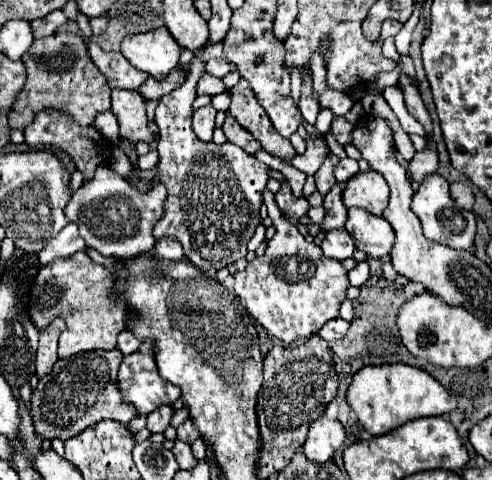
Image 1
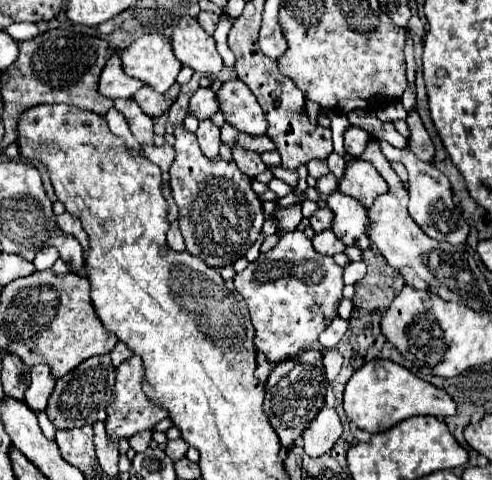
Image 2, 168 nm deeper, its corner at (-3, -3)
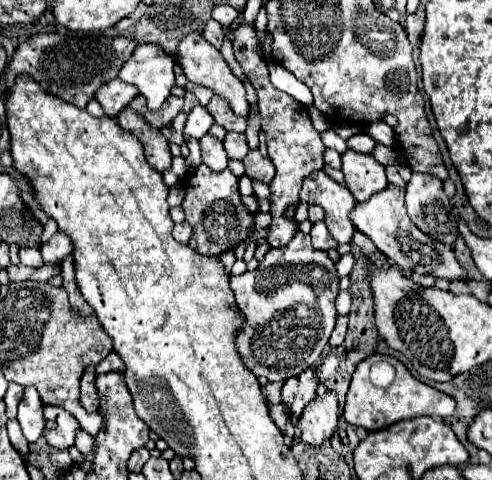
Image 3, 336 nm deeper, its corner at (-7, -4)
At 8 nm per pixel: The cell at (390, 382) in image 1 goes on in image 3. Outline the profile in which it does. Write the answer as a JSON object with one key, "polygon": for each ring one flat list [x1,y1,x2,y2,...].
{"polygon":[[370,356,366,360,362,360,358,366,356,366,356,372,352,376,352,384,350,384,350,390,348,390,348,396,346,396,346,406,344,406,344,418,348,424,352,426,362,426,366,428,368,432,376,432,376,430,382,430,394,422,400,422,400,420,408,420,408,418,414,418,414,416,432,416,432,418,448,418,452,416,454,408,456,408,456,402,452,396,416,380,408,368,398,362,394,358,394,368,396,368,396,380,392,382,392,386,388,388,378,388,370,382,368,378,368,370,374,362,382,360,386,356]]}

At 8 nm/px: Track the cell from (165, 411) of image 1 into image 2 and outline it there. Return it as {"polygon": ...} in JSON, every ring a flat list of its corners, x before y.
{"polygon":[[148,431,148,433,138,433,136,437,130,437,130,439,128,439,130,447,132,447,136,453,144,451,144,449,150,445,150,433,152,433,152,431]]}

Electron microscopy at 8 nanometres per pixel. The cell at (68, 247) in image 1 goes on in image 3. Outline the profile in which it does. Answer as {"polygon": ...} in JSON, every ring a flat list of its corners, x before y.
{"polygon":[[20,248,20,262,26,266,34,266,34,268,46,264,46,262,42,262,38,248]]}

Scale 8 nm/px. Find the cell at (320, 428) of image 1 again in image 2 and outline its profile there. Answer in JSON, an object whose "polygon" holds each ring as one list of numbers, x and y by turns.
{"polygon":[[324,407,318,411,318,415,310,421,310,425,302,433,304,451,310,457,320,457,334,447,340,435,342,435,342,423,338,413,330,407]]}

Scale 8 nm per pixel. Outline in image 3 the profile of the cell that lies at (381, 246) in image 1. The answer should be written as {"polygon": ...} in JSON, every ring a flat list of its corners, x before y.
{"polygon":[[316,170,304,178,300,200,324,208,324,222,336,242,352,242,356,226,352,226,350,212,356,208,356,200,352,198,352,192,346,190,346,186,336,184,328,174]]}

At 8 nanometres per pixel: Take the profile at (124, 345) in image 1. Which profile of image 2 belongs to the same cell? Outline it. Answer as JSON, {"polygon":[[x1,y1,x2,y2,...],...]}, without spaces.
{"polygon":[[116,343,116,347,112,349,110,353,110,359,112,359,112,365,118,367,122,361,126,361,128,357,132,357,132,351,124,345,124,343]]}

